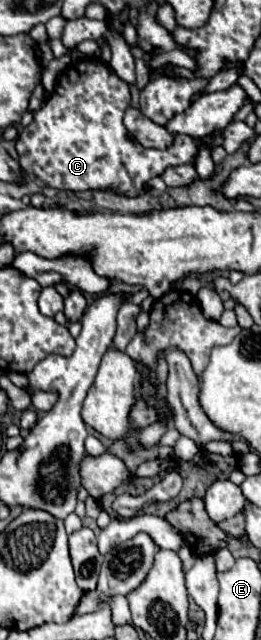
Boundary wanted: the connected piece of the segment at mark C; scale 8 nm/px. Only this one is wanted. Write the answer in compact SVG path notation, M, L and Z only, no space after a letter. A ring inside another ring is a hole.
M98 57L72 61L60 73L46 105L34 113L32 123L16 139L22 169L62 191L118 187L122 193L136 197L144 193L150 177L160 175L170 165L182 165L196 157L198 143L188 135L174 135L174 145L166 151L132 143L122 123L128 105L130 85L108 63Z

